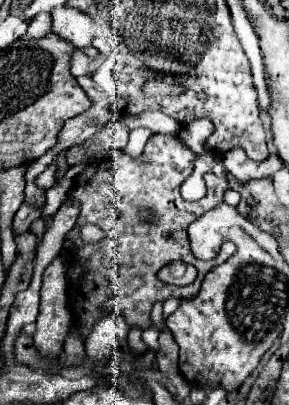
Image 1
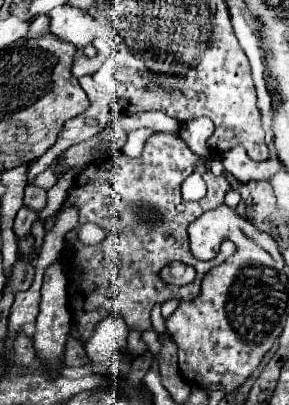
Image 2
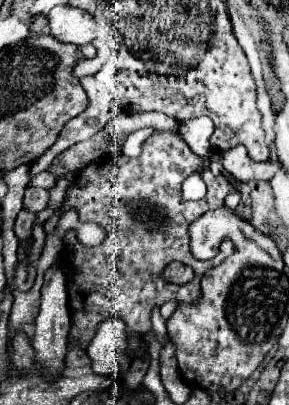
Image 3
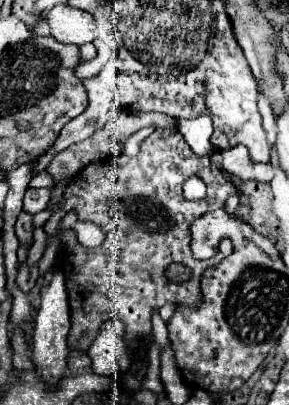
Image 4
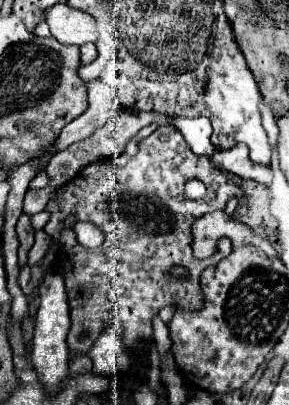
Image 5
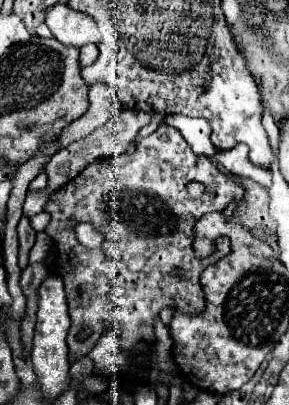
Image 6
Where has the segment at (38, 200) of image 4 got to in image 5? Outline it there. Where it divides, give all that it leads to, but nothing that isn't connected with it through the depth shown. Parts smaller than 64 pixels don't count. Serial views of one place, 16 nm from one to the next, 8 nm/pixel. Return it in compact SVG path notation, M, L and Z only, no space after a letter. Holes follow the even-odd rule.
M44 188L44 190L28 190L26 192L26 200L24 200L24 212L34 216L38 212L44 210L46 206L46 200L50 198L52 190L50 188Z

